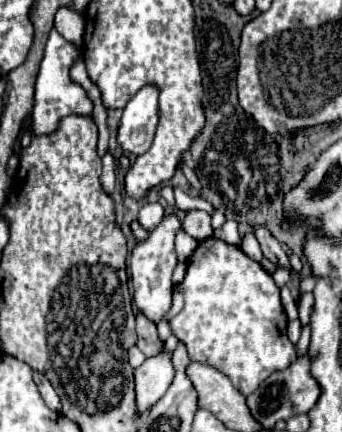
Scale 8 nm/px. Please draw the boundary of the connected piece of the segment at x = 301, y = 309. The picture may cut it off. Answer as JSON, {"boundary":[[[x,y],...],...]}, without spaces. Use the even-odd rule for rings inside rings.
{"boundary":[[[306,293],[306,295],[302,295],[300,305],[298,305],[298,319],[300,319],[302,327],[308,325],[310,313],[312,313],[312,293]]]}

